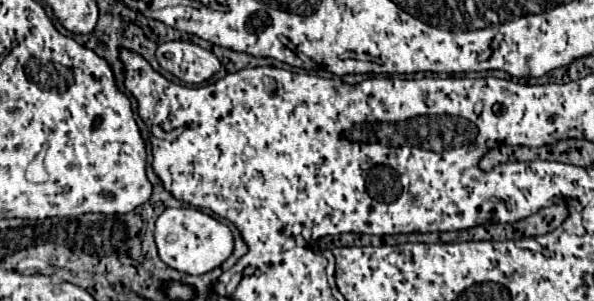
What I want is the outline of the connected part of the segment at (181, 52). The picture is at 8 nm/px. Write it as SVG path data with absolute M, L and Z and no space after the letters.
M169 41L159 45L157 61L165 71L191 85L205 83L221 69L219 59L211 51L187 41Z

